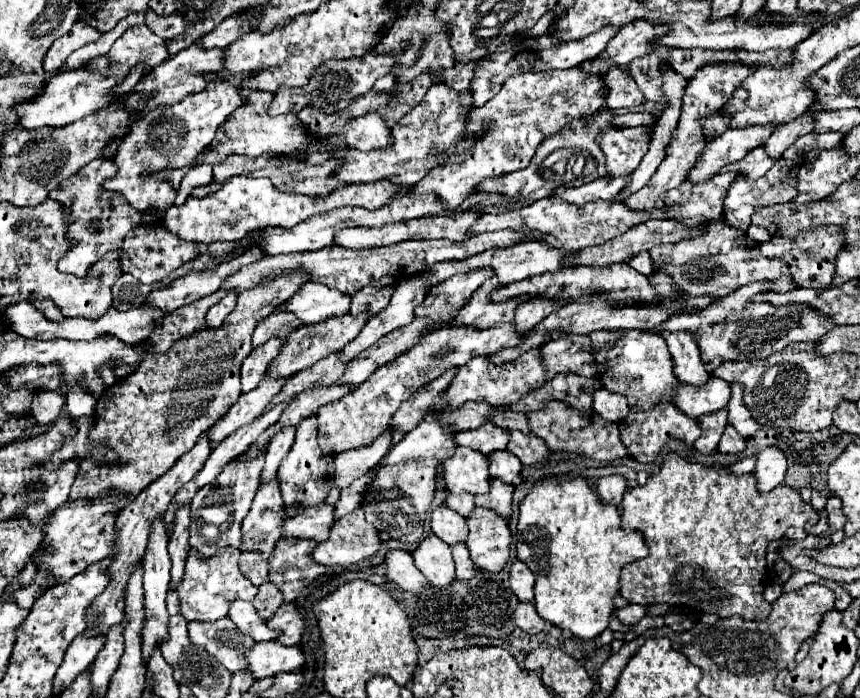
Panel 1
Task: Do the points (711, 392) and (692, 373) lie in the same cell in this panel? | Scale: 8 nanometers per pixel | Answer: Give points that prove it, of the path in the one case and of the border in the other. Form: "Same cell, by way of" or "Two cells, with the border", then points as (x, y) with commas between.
Two cells, with the border (678, 383), (681, 383), (682, 385), (701, 387), (709, 381), (710, 377)

